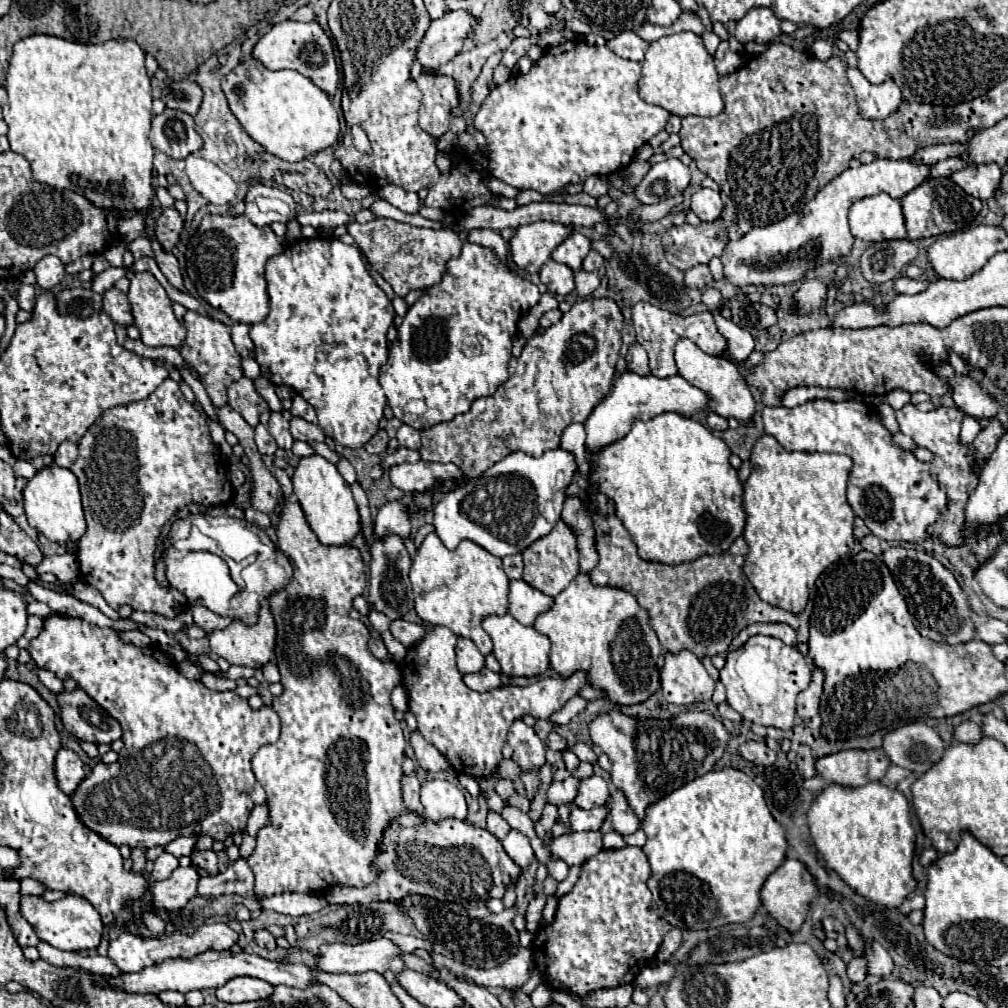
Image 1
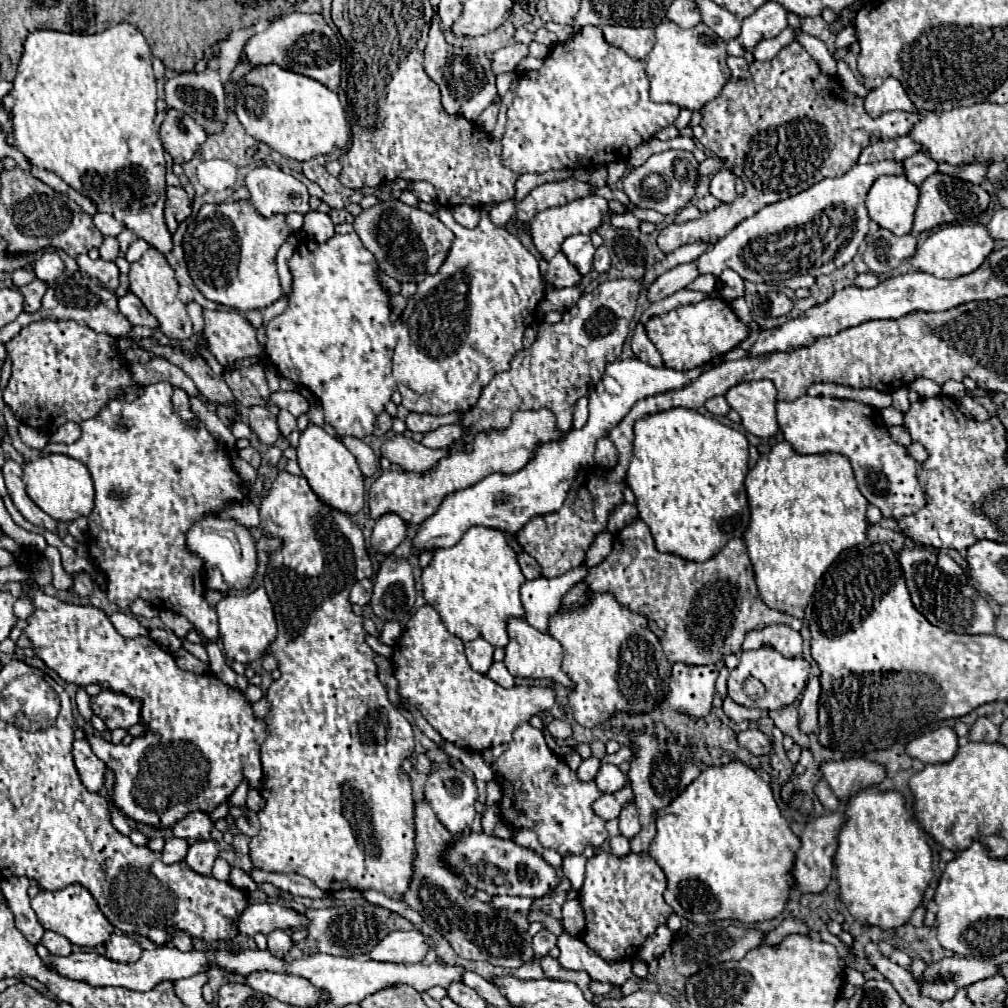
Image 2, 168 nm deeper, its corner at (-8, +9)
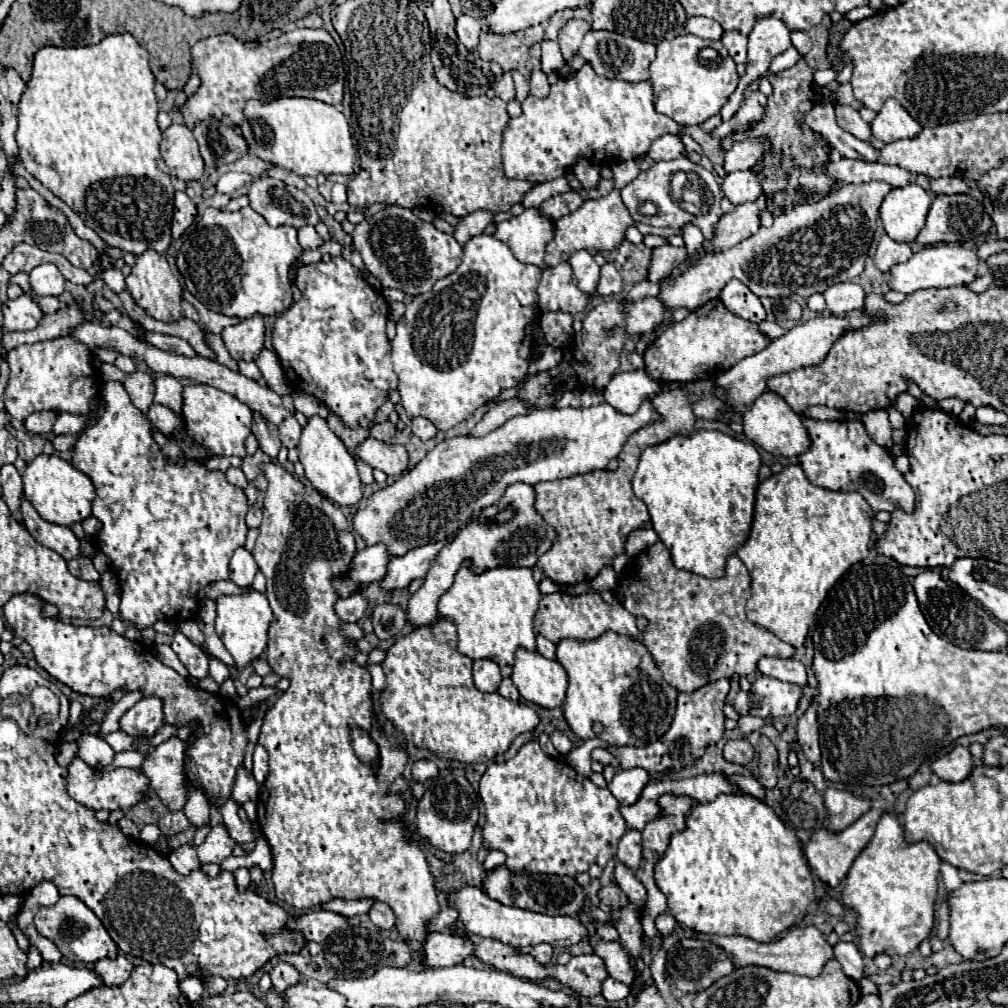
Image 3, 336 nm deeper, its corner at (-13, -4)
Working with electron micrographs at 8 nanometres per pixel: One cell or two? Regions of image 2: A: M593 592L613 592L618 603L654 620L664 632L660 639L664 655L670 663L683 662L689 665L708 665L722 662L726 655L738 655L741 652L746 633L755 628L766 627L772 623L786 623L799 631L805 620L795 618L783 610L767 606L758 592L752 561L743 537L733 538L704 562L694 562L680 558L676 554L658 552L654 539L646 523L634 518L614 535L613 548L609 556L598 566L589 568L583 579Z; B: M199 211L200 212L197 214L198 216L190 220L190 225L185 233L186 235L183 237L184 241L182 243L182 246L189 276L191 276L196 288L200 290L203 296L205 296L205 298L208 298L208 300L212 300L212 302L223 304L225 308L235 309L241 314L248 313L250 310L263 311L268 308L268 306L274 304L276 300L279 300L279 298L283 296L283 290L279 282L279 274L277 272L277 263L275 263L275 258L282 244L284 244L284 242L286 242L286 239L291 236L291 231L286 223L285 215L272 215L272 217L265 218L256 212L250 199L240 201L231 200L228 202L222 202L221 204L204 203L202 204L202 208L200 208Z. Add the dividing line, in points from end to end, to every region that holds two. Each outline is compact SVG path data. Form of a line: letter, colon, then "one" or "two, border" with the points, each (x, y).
A: one
B: one

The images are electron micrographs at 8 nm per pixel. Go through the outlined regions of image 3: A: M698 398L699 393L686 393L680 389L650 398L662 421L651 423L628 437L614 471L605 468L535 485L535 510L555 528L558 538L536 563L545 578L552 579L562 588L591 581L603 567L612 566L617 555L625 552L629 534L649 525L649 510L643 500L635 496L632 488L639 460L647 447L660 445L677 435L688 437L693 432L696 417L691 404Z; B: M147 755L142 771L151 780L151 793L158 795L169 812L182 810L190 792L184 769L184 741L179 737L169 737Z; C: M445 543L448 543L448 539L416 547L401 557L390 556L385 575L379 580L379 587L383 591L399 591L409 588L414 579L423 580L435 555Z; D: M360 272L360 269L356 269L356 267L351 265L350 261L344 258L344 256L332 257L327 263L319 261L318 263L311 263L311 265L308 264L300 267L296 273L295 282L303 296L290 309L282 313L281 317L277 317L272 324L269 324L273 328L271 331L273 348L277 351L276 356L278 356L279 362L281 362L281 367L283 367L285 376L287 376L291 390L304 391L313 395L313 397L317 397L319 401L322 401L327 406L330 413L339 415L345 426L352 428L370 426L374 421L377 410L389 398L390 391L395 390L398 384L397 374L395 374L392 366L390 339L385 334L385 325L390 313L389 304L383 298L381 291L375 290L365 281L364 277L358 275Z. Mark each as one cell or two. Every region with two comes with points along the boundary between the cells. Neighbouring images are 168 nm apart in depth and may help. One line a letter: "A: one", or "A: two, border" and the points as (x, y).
A: one
B: one
C: one
D: one

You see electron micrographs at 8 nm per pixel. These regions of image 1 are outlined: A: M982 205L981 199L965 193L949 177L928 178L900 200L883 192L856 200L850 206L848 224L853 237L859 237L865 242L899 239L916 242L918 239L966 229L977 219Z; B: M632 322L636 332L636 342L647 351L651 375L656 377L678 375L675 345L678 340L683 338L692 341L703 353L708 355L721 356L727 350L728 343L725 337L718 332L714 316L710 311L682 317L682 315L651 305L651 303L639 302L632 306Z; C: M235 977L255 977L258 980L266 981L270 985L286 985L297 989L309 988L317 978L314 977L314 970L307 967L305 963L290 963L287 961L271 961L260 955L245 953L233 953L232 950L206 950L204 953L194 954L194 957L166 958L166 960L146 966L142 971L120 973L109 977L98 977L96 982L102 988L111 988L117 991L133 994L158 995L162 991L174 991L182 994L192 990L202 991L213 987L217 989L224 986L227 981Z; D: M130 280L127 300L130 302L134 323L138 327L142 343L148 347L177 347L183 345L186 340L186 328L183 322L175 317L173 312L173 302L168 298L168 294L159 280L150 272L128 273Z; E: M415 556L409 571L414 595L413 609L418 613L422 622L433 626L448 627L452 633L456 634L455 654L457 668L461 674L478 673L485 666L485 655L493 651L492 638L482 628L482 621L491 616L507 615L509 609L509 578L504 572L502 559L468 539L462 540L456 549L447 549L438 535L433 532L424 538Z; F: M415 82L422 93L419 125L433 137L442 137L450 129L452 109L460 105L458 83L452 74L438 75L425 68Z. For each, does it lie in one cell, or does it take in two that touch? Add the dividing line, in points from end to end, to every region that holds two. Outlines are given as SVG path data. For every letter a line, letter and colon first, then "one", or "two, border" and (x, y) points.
A: two, border (900, 200), (899, 203), (901, 205), (907, 238)
B: one
C: one
D: one
E: two, border (457, 638), (460, 636), (468, 638), (484, 655)
F: one

